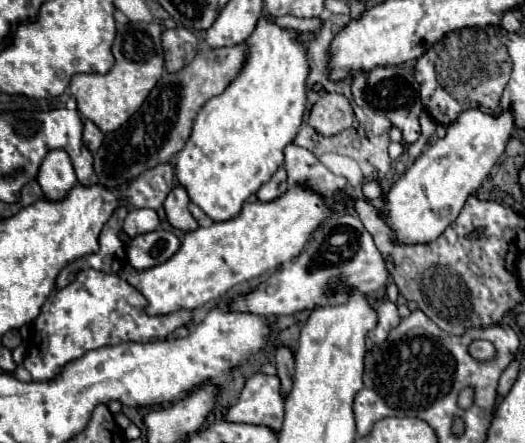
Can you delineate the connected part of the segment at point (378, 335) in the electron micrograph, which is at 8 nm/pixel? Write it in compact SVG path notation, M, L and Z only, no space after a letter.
M384 300L378 308L378 324L374 330L368 332L368 338L374 342L374 344L380 344L382 340L386 340L388 332L400 322L400 314L398 314L398 306L392 302L392 300Z

